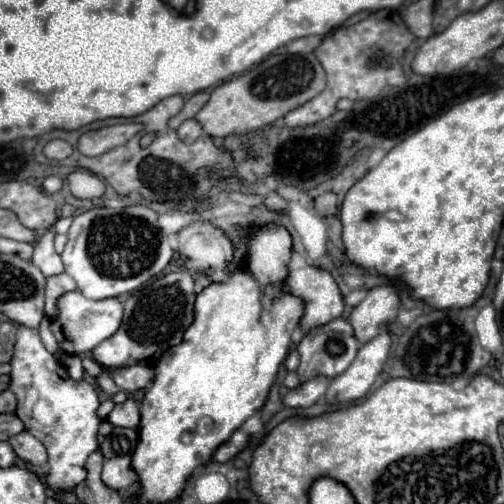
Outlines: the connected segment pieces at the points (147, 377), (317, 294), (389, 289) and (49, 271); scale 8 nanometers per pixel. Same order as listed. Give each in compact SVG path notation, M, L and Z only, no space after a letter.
M140 364L130 366L130 368L108 370L108 374L126 392L138 392L138 390L146 388L146 384L152 382L152 378L154 378L154 370L152 368L146 368L146 366L140 366Z
M304 266L300 270L290 270L284 280L284 292L300 298L304 302L304 316L300 320L300 334L304 336L310 328L328 324L338 318L344 310L342 294L334 278L314 266Z
M376 286L368 290L366 298L352 310L350 324L360 344L370 342L384 326L396 320L400 298L394 286Z
M54 226L50 228L50 232L42 234L36 242L34 242L34 256L32 256L32 264L38 266L42 270L44 276L54 276L64 272L62 260L54 250Z

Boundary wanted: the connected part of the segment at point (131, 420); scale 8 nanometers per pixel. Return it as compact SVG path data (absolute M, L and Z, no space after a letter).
M128 398L124 404L116 404L114 410L106 416L106 420L112 426L124 426L124 428L138 428L140 424L140 414L138 414L138 404Z

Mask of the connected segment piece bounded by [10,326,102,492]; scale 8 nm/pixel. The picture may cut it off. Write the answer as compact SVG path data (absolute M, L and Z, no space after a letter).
M18 326L10 366L10 390L18 398L16 416L24 422L24 428L46 446L48 452L48 474L44 482L54 492L70 492L76 484L86 480L84 462L98 450L96 434L102 422L96 414L100 406L98 390L86 380L72 380L66 368L44 348L40 334L34 328Z

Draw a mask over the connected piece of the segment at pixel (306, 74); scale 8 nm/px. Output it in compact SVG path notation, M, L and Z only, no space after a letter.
M280 52L252 70L216 86L206 106L196 114L204 132L212 138L226 138L230 134L244 136L266 128L274 120L286 116L294 108L306 104L326 86L326 72L314 54L288 54Z

